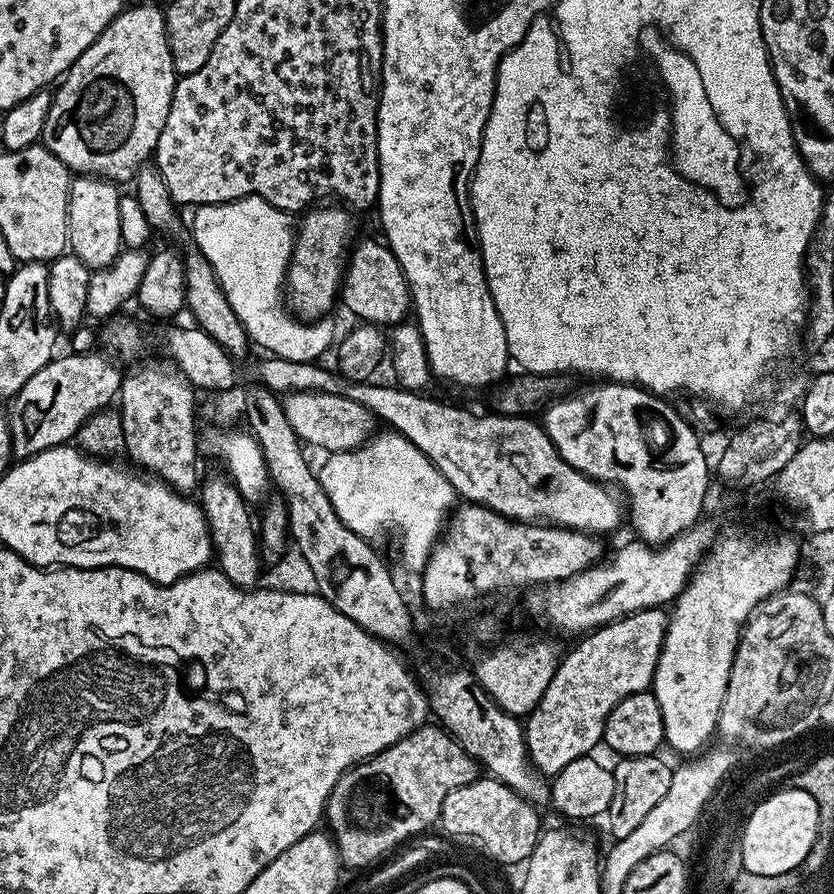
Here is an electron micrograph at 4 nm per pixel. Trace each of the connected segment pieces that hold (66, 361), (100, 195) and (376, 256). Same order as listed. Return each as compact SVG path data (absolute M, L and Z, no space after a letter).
M95 351L84 355L65 355L57 355L49 364L42 366L42 370L38 370L38 374L34 374L34 378L30 378L30 382L26 382L26 386L22 386L20 393L11 401L8 425L12 431L12 451L17 457L37 456L42 450L69 443L82 422L86 422L94 413L107 409L111 405L108 403L117 399L122 372L106 357L96 356Z
M80 174L68 185L68 248L85 266L93 270L108 268L122 251L119 226L121 189L111 180Z
M379 239L362 240L351 249L347 257L339 299L357 316L357 321L365 324L395 326L407 321L413 311L412 292L398 258L387 243Z

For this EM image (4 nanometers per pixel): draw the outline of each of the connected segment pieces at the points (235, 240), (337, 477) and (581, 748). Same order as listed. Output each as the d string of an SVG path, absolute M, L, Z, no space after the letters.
M244 196L241 200L231 200L228 204L202 204L193 212L196 212L192 216L192 236L196 239L193 240L195 247L200 249L200 252L206 258L206 262L210 262L210 266L214 270L214 274L218 278L222 290L226 294L226 302L230 302L230 307L234 310L234 314L238 314L238 322L242 322L249 341L251 341L255 347L257 344L258 347L265 348L265 353L277 356L278 358L289 359L290 362L313 363L319 361L321 359L319 356L322 355L328 347L331 349L334 344L334 339L332 340L331 319L325 318L311 322L297 320L286 307L286 277L288 274L288 264L292 260L292 246L294 243L293 217L280 208L270 206L270 202L266 202L260 196Z
M384 430L386 432L373 435L367 443L360 448L350 449L348 452L333 452L327 457L318 475L338 518L350 530L354 530L365 540L375 541L375 536L384 536L393 532L400 543L400 560L415 574L423 573L426 562L430 558L432 548L444 531L450 513L457 507L458 495L450 482L442 473L432 465L430 458L411 444L399 432Z
M663 607L643 608L641 612L631 612L611 624L603 625L585 635L581 644L576 644L563 653L560 665L556 667L546 694L536 703L536 709L528 713L524 727L528 758L537 772L549 778L557 776L562 766L570 766L574 758L582 758L593 751L592 747L604 739L606 718L622 698L630 694L647 692L652 687L652 679L658 666L660 651L664 648L664 635L668 629L669 613Z

